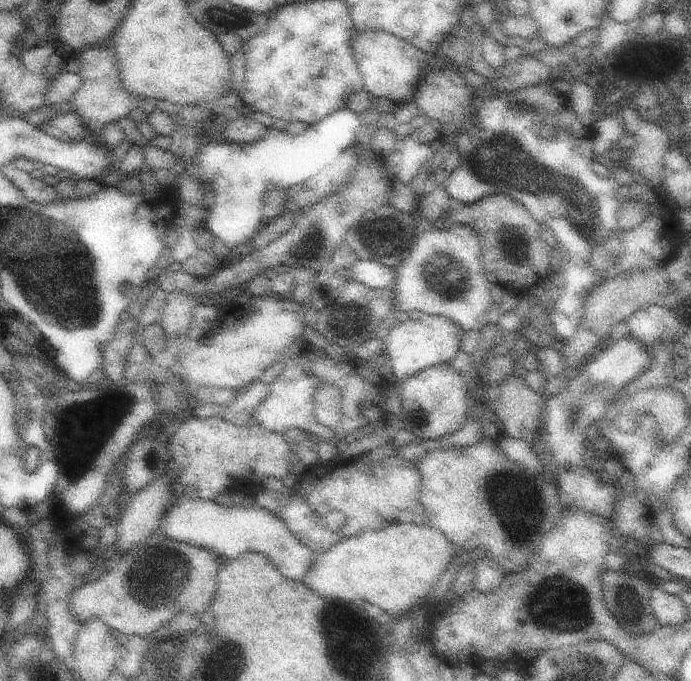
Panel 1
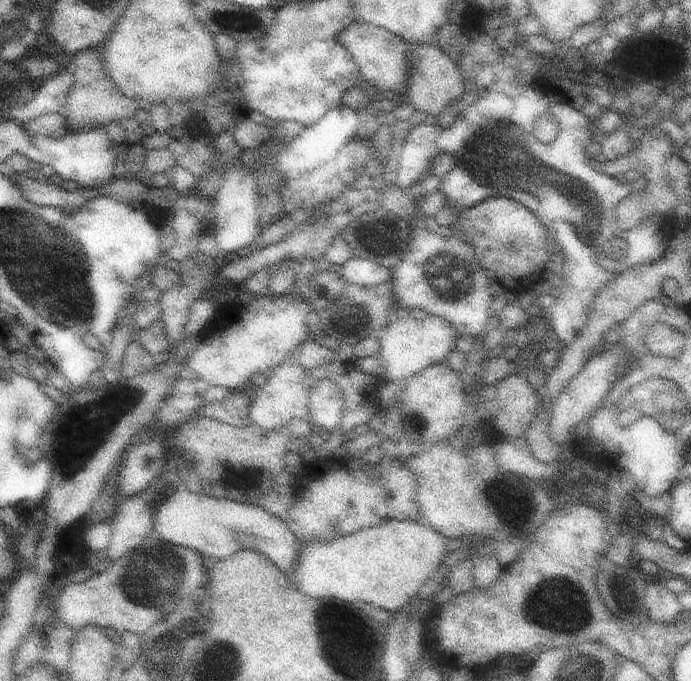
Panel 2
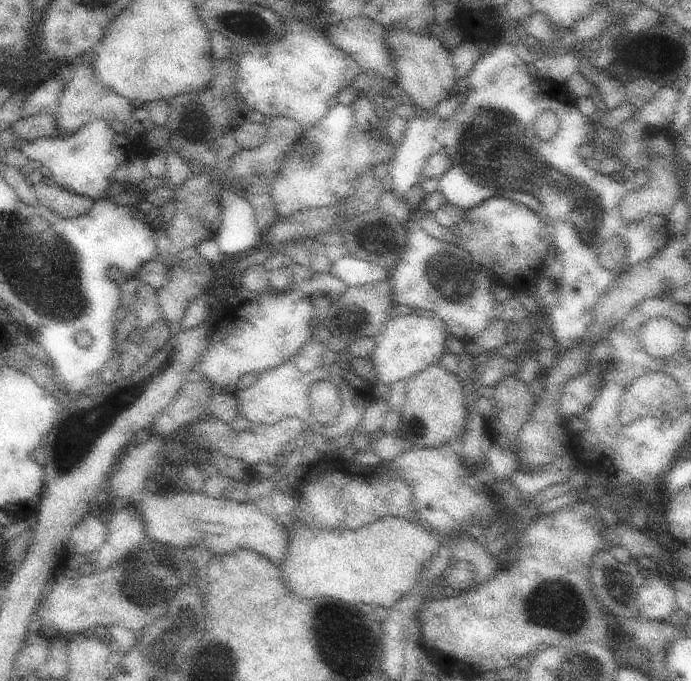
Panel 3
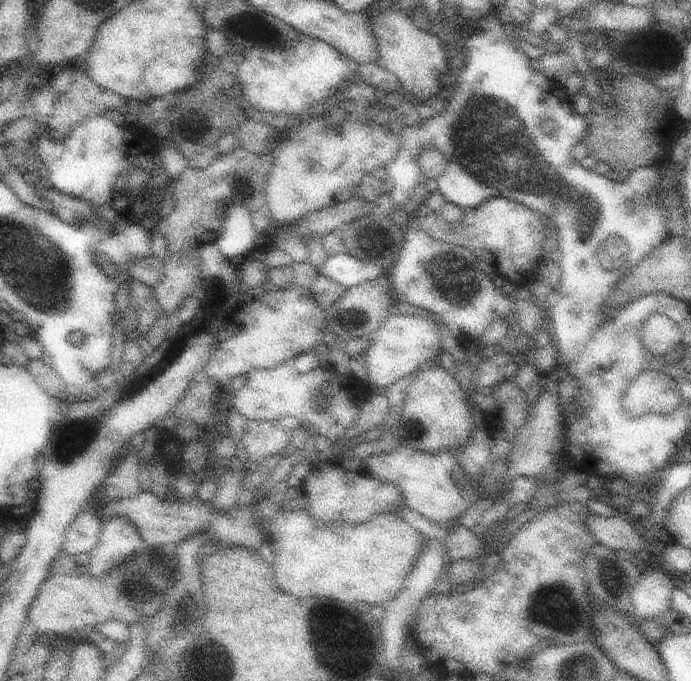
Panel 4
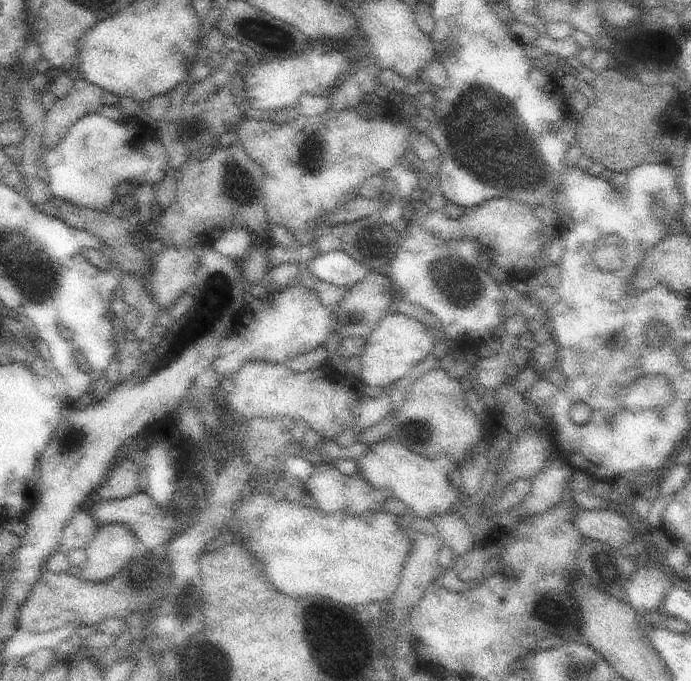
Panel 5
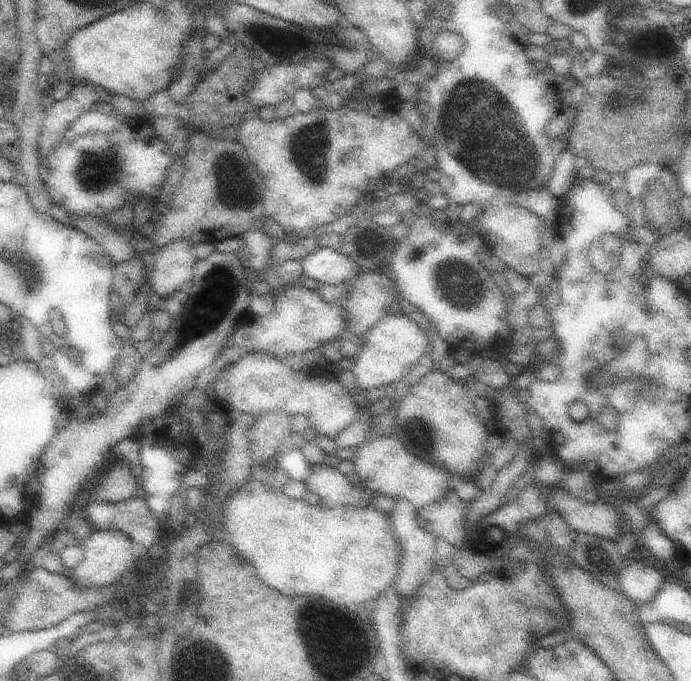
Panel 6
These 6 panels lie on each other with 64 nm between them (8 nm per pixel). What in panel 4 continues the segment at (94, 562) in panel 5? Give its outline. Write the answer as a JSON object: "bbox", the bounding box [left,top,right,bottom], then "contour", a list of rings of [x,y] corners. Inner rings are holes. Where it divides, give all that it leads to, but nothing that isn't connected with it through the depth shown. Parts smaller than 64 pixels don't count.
{"bbox":[87,516,143,578],"contour":[[[113,516],[109,520],[103,520],[101,524],[103,532],[97,540],[97,546],[89,552],[87,564],[87,574],[97,578],[119,568],[129,560],[133,550],[143,544],[139,530],[135,528],[135,524],[131,524],[129,518]]]}

